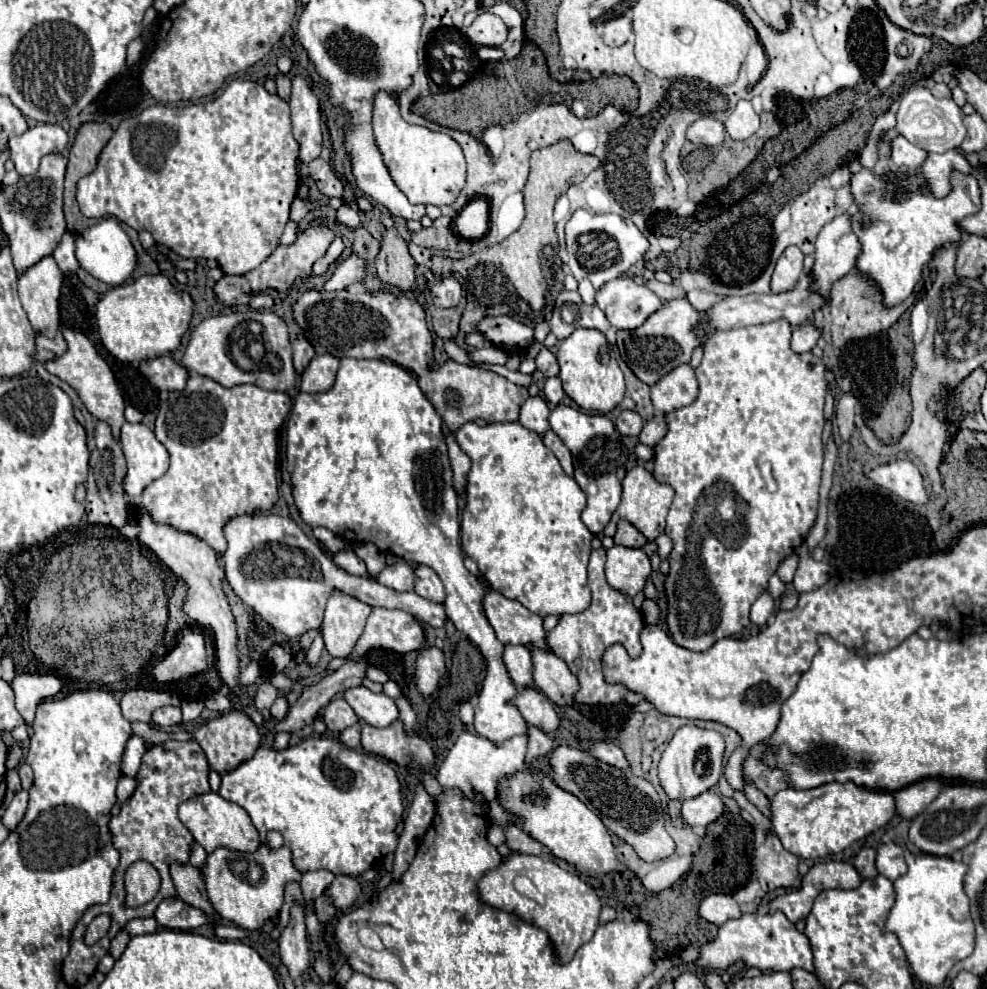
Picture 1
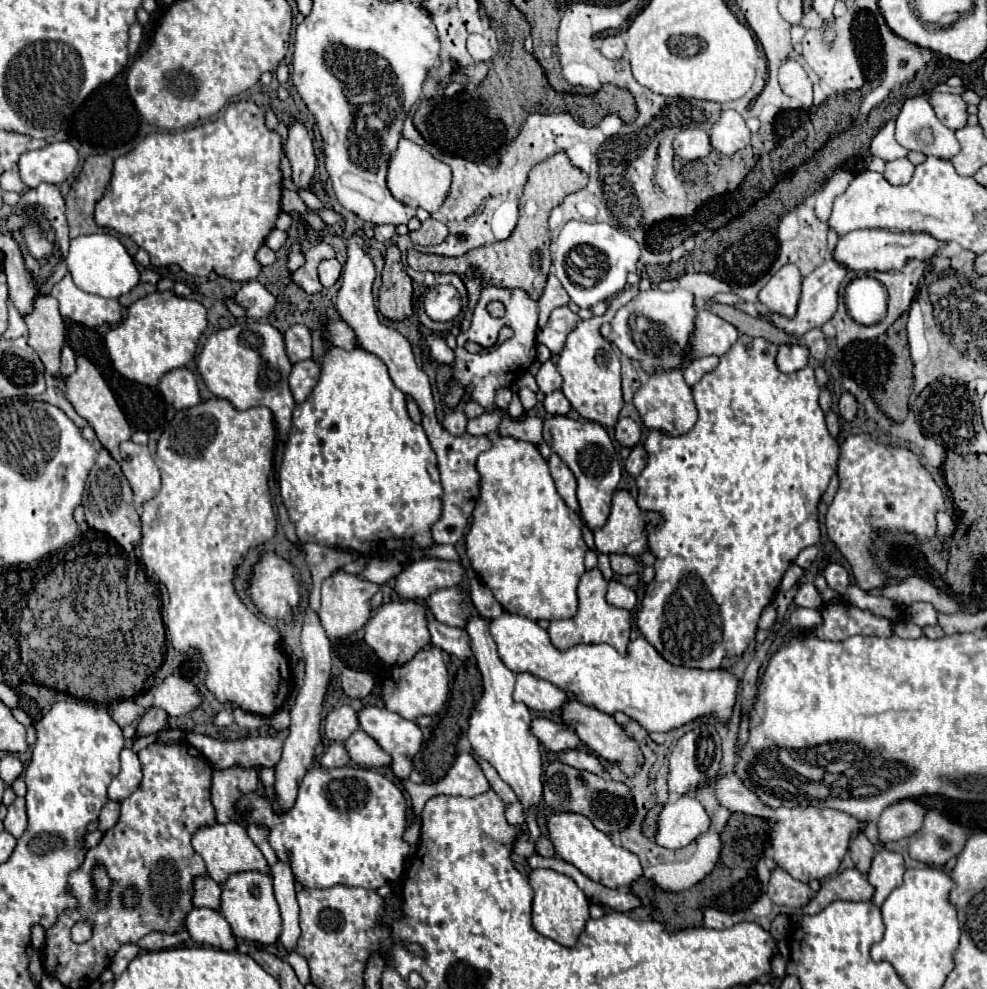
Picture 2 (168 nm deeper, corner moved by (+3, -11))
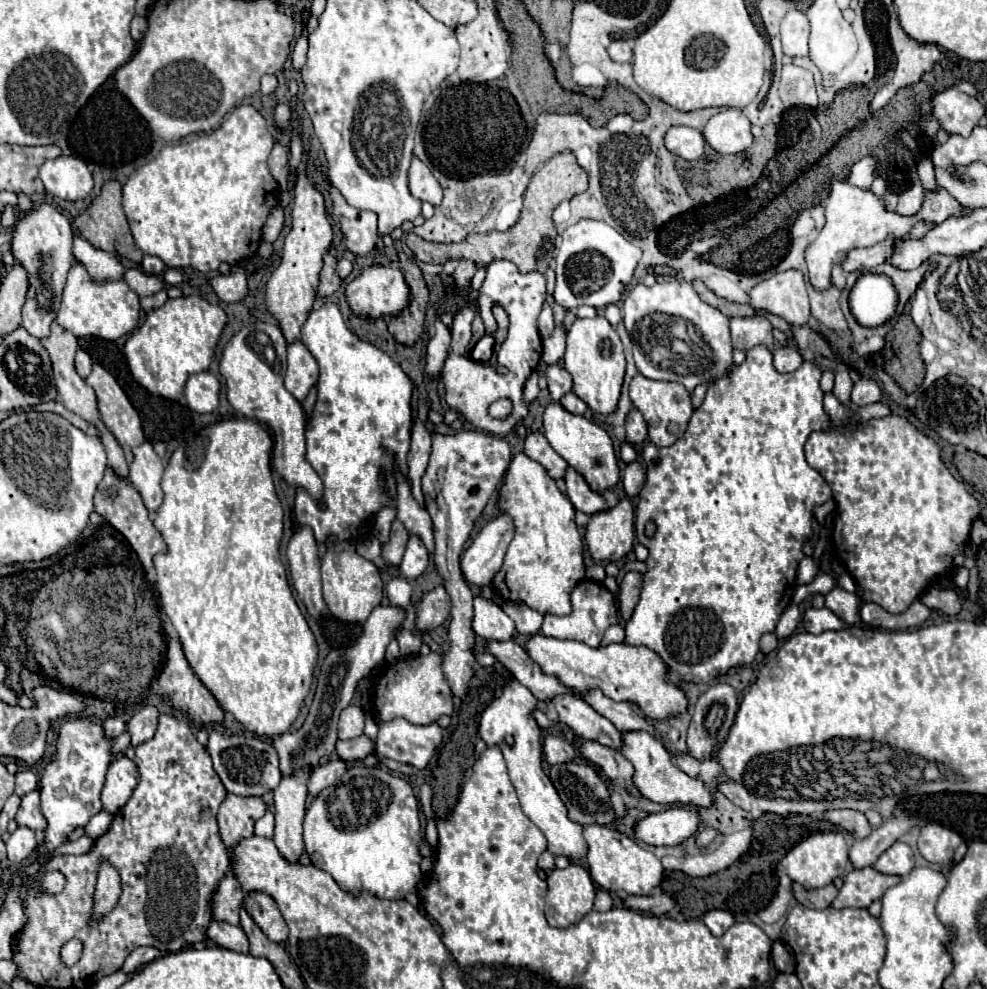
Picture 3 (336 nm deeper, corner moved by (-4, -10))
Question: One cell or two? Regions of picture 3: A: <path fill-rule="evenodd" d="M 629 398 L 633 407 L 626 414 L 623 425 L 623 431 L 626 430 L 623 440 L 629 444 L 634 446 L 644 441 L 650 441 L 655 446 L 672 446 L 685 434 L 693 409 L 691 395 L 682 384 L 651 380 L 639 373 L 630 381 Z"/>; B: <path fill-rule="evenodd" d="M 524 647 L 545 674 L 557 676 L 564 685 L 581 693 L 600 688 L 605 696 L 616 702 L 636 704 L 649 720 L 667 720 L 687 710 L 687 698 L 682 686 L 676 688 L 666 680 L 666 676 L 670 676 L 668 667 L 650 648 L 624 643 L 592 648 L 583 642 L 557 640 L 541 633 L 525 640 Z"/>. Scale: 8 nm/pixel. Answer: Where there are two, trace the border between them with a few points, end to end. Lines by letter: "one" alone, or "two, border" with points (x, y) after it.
A: two, border (633, 407), (641, 413), (645, 422), (647, 440)
B: one

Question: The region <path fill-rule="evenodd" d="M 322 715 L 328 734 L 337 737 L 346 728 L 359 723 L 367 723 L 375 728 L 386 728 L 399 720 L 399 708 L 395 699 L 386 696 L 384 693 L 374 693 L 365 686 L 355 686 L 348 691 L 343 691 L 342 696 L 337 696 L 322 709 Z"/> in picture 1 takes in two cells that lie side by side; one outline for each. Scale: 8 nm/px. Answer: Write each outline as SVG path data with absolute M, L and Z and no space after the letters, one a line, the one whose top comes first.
M355 686L343 691L344 699L348 701L360 721L375 728L386 728L399 720L399 708L395 699L384 693L374 693L365 686Z
M337 696L322 709L322 715L328 734L337 737L346 728L362 723L354 709L351 708L348 701L342 696Z

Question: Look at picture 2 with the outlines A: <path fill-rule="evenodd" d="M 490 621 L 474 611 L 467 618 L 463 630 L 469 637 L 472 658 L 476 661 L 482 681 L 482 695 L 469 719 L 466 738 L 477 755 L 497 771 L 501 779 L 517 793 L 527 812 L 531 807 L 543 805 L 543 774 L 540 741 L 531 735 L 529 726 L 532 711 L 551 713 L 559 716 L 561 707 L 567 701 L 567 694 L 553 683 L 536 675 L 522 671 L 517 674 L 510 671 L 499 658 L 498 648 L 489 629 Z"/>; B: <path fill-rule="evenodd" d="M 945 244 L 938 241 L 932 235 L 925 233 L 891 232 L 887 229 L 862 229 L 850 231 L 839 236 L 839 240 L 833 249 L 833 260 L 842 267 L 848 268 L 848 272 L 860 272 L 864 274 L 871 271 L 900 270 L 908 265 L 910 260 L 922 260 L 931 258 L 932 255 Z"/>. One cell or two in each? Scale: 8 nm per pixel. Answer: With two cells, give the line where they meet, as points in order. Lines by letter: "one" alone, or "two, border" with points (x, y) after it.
A: two, border (516, 674), (513, 696), (532, 710)
B: one

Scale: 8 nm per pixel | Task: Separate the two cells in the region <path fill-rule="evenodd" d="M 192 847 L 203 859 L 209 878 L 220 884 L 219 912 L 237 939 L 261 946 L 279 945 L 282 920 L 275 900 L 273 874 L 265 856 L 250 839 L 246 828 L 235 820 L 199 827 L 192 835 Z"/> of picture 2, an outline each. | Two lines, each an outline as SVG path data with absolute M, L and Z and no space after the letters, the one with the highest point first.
M235 820L228 823L215 823L214 825L199 827L192 835L192 847L203 859L209 878L220 884L232 873L243 871L270 872L270 866L257 845L250 839L246 828Z
M243 871L232 873L220 883L221 895L219 912L231 926L233 935L237 939L256 943L261 946L279 945L282 920L280 907L275 900L273 874L263 871Z

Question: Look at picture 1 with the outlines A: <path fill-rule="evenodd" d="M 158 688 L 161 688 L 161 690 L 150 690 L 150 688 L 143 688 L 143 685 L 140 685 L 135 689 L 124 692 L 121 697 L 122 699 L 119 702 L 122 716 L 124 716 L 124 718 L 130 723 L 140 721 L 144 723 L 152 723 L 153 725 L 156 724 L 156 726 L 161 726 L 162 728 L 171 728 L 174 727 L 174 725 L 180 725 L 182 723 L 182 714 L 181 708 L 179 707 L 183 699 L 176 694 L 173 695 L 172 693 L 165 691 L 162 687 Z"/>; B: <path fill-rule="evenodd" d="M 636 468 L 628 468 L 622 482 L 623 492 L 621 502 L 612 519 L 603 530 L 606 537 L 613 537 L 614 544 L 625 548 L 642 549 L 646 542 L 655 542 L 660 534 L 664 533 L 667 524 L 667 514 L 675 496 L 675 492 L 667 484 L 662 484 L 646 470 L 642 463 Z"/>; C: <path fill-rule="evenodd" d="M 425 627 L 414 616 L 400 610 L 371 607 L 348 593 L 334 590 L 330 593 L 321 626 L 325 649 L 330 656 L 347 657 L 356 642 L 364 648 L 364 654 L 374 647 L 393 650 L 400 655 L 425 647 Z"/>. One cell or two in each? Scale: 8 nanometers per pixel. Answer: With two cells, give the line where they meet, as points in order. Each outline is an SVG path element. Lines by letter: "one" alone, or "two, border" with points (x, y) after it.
A: two, border (178, 707), (175, 705), (161, 705), (151, 714), (151, 722)
B: two, border (613, 536), (617, 523), (621, 519), (626, 519), (647, 540)
C: two, border (372, 607), (364, 624), (358, 641)

